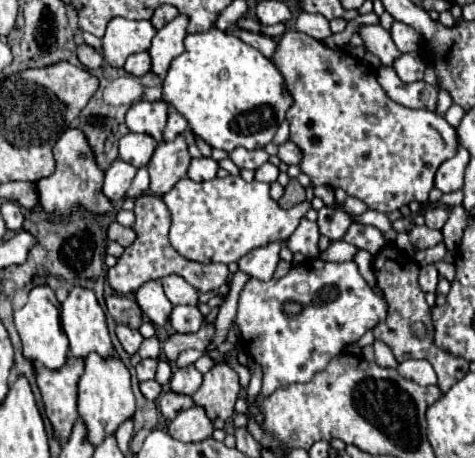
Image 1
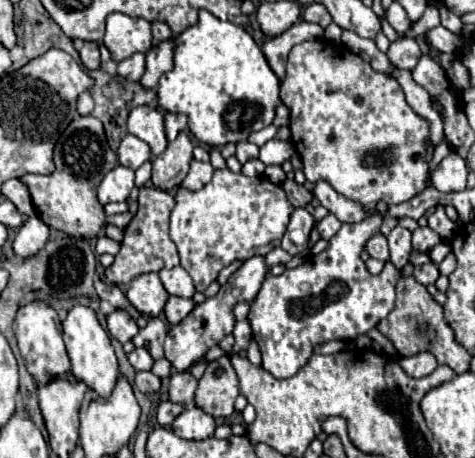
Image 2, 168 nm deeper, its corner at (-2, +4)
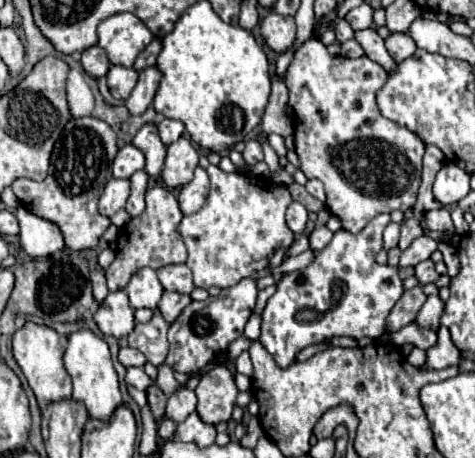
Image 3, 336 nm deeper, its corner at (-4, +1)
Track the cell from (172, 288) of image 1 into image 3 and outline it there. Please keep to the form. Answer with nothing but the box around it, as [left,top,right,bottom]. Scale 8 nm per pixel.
[158,265,194,295]

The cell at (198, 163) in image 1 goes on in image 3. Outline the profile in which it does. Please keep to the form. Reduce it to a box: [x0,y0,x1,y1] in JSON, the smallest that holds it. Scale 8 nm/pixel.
[178,167,210,215]

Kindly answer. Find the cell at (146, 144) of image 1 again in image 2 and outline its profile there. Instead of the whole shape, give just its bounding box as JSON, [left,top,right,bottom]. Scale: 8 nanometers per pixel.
[118,134,150,170]

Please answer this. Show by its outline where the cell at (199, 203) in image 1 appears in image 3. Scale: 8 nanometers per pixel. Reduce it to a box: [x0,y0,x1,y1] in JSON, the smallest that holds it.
[178,165,294,289]

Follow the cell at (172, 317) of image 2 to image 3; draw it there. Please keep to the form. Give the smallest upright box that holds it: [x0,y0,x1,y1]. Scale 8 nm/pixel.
[158,291,192,323]

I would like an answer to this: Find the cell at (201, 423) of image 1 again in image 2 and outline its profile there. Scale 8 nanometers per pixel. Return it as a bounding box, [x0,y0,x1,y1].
[172,406,214,440]

